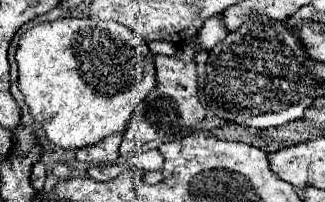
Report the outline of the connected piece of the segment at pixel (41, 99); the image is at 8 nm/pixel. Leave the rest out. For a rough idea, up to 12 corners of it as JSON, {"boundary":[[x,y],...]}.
{"boundary":[[114,21],[28,29],[18,89],[46,139],[122,133],[154,55]]}

